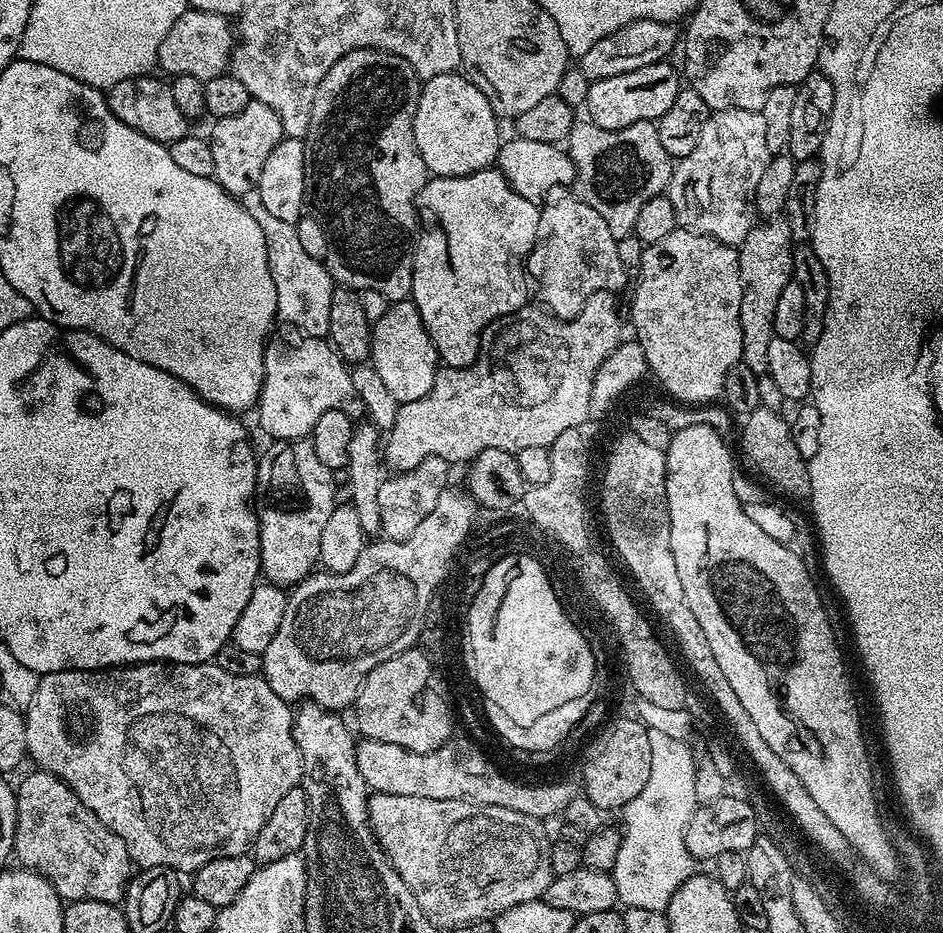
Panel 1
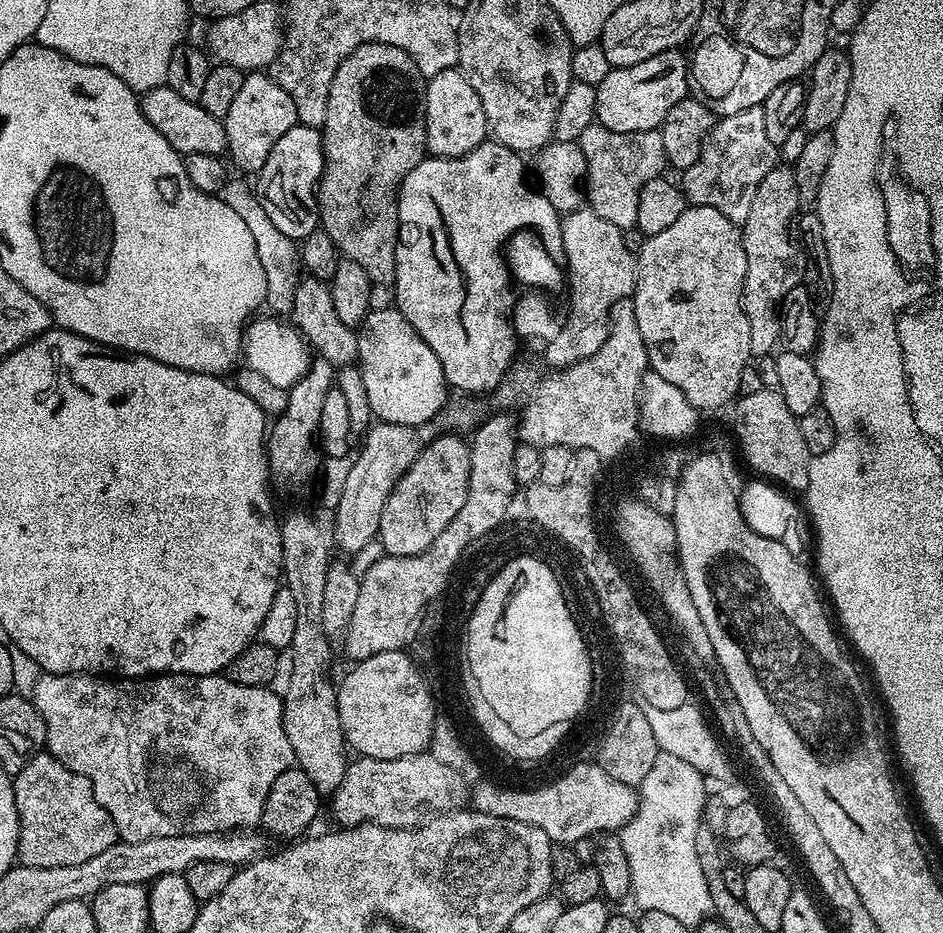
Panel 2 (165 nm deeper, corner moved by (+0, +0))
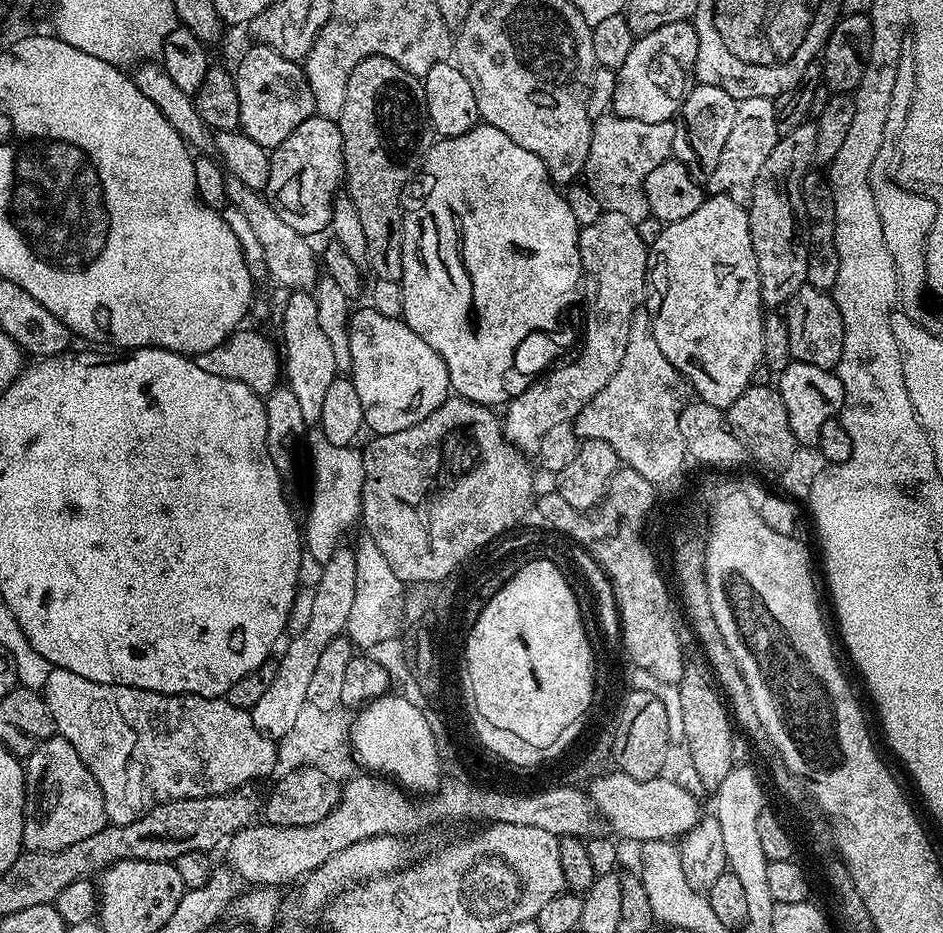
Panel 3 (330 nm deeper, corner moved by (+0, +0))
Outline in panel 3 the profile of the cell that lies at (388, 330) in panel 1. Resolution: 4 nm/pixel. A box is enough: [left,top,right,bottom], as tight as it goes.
[348,306,450,436]

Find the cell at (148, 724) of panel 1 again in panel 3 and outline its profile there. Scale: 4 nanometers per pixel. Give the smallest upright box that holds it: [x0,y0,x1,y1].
[42,668,277,824]

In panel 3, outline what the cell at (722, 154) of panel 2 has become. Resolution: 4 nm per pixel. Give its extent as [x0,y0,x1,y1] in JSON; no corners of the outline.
[707,96,781,205]

